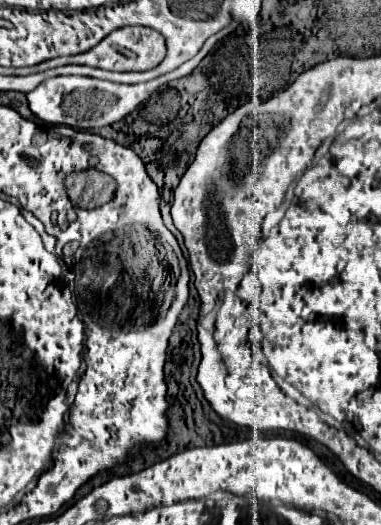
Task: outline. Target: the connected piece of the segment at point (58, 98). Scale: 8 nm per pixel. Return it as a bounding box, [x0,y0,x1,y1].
[27,32,223,130]

